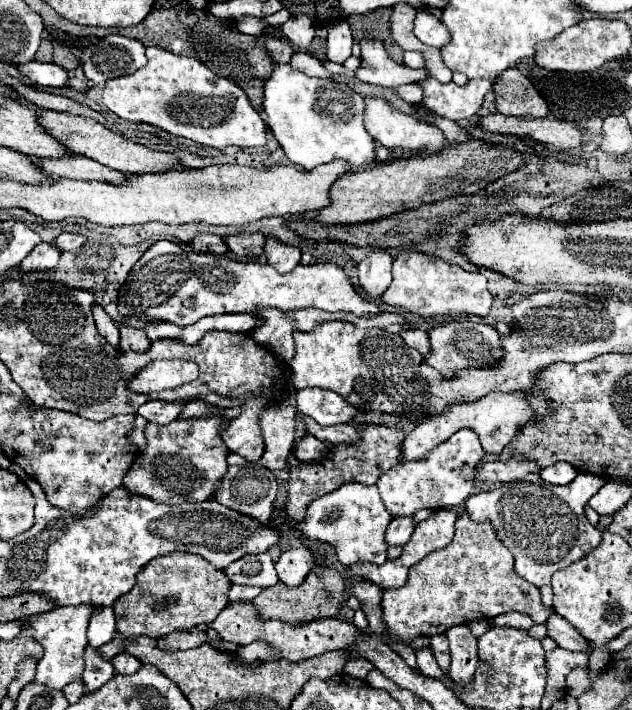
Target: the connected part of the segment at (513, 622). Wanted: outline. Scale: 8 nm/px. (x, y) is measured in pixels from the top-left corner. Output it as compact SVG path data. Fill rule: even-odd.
M508 612L508 614L500 614L494 618L494 624L496 626L514 626L514 628L522 628L522 630L528 630L532 628L532 620L530 616L526 614L520 614L520 612Z

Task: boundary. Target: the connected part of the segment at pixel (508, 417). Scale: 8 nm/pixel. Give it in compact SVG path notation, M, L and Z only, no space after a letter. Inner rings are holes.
M542 368L538 370L538 374L534 374L534 380L530 384L528 390L524 392L488 392L486 396L482 396L476 402L462 402L462 404L450 404L450 408L446 408L446 412L440 412L438 416L428 416L422 422L416 424L416 428L406 434L404 438L404 450L402 450L402 460L418 460L422 458L426 452L430 452L434 446L438 446L440 442L448 440L454 432L462 430L462 428L470 428L478 434L482 450L486 454L494 454L500 456L502 450L512 442L512 438L530 422L536 418L536 412L532 410L528 398L534 394L536 390L536 382L540 376Z

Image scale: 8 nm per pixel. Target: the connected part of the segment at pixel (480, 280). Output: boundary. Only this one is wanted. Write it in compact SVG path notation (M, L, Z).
M402 250L392 268L392 284L382 294L382 302L390 306L400 306L416 316L458 316L476 314L488 316L492 306L492 296L486 288L486 278L480 272L466 272L438 256L422 254L416 250Z

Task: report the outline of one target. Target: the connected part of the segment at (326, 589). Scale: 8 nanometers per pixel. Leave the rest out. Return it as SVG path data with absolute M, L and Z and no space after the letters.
M324 566L320 572L312 570L298 588L288 588L286 584L278 582L276 586L262 590L262 594L258 598L254 598L252 602L258 608L258 612L262 614L262 618L266 618L266 620L274 618L274 620L282 620L288 624L300 624L300 622L308 622L314 618L330 618L340 612L340 606L344 602L344 580L336 572L336 568Z

